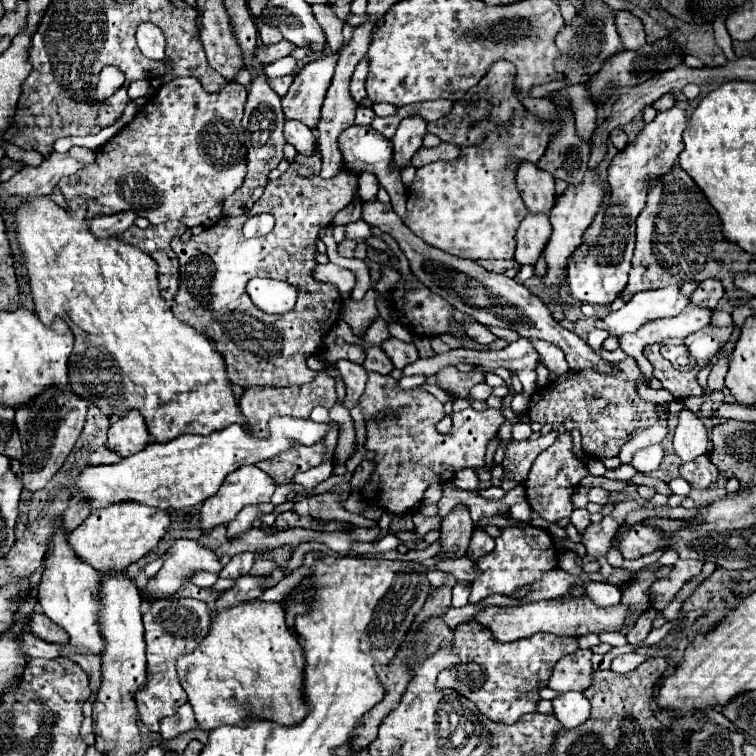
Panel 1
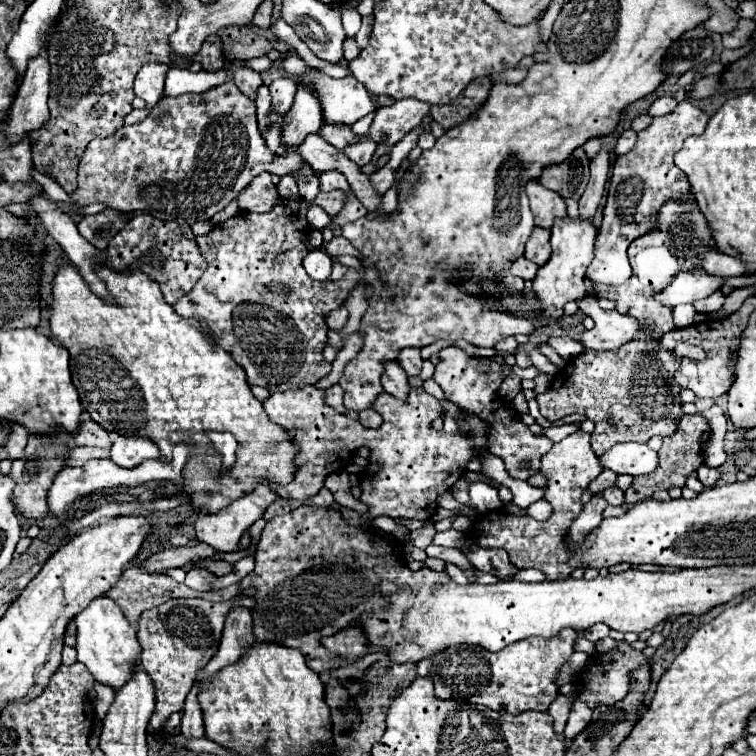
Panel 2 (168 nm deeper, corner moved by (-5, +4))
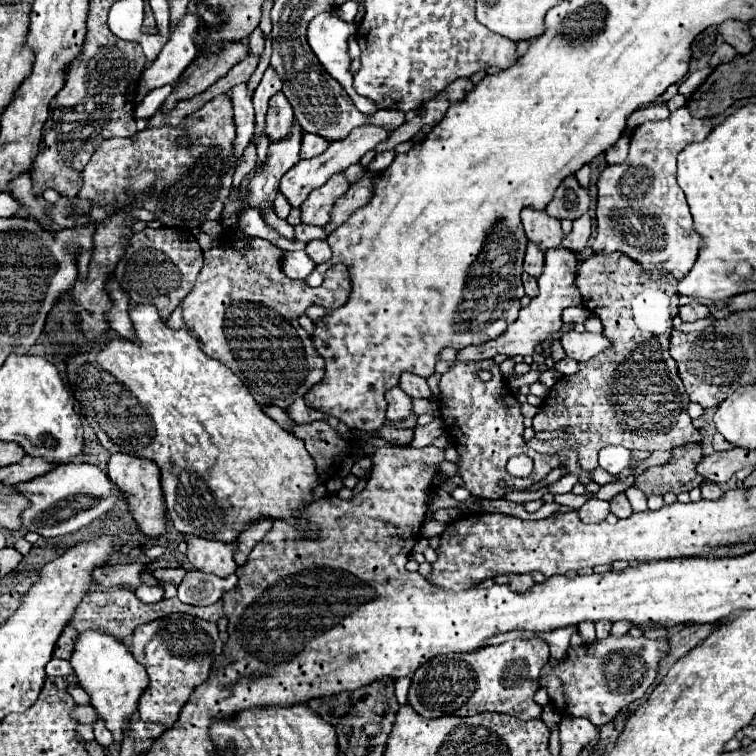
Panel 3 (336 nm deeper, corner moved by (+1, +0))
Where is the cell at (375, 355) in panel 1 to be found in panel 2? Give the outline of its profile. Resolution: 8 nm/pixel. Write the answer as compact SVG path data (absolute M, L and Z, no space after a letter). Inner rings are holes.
M396 361L384 363L384 375L382 375L382 387L386 393L404 399L408 395L408 375L402 371L402 367Z

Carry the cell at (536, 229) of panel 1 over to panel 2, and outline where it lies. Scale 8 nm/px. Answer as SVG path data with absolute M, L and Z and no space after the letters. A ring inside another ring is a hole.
M534 227L528 243L526 243L526 259L534 261L536 265L544 265L550 259L550 231L542 227Z

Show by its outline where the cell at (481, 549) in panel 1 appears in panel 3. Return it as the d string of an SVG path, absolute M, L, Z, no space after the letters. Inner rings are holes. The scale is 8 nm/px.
M500 575L494 581L500 583L500 585L506 583L514 591L530 591L536 585L536 581L532 579L532 575Z

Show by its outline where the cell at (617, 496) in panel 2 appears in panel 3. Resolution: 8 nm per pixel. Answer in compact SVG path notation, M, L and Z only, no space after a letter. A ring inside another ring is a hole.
M618 493L618 495L610 501L610 505L612 505L612 513L614 513L618 519L630 517L630 515L634 513L634 509L632 509L632 505L630 505L630 501L626 499L624 493Z

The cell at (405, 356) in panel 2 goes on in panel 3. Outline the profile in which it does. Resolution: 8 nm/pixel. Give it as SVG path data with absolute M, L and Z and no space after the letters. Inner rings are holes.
M402 373L400 389L406 391L410 395L410 399L430 399L430 395L432 395L426 379L412 375L412 373Z

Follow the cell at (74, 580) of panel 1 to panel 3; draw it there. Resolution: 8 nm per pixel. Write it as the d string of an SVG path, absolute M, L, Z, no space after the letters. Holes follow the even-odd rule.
M92 629L78 637L70 665L78 677L78 685L90 695L90 705L98 711L100 719L104 719L108 731L114 735L114 743L122 743L128 721L136 713L138 699L148 687L146 669L136 663L130 649L116 637Z

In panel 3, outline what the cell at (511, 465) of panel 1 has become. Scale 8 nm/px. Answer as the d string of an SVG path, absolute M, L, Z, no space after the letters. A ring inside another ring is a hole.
M496 361L478 363L456 363L440 381L440 417L446 433L454 439L458 451L458 473L462 477L462 487L466 487L474 497L482 499L502 499L508 491L526 491L536 483L542 483L546 475L562 467L564 459L560 455L542 455L532 451L522 439L524 423L520 413L520 403L508 387L506 379L498 371ZM486 369L492 373L490 381L482 381L478 371ZM526 453L534 461L534 471L530 477L510 477L506 471L506 461L512 455ZM500 481L504 489L500 489Z

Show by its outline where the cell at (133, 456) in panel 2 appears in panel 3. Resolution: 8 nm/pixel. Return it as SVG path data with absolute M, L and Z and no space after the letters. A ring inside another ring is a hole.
M116 453L110 457L108 477L112 479L112 483L116 483L116 487L120 487L120 491L124 491L126 501L128 501L128 511L132 513L140 531L150 539L162 537L166 533L166 509L164 509L164 501L162 501L158 465L148 459Z

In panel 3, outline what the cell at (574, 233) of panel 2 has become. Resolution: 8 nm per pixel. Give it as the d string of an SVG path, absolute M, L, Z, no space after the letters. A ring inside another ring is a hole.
M552 249L546 253L546 263L544 263L544 273L538 277L538 287L540 287L540 295L534 297L530 301L530 305L526 309L520 311L518 319L512 323L512 327L508 327L508 331L504 331L504 335L500 335L500 339L476 345L476 347L466 347L462 351L456 353L454 361L438 361L436 363L436 371L442 375L444 371L448 371L448 367L452 367L452 363L456 361L482 361L482 359L492 359L498 353L504 353L508 357L516 357L516 355L530 355L534 353L534 347L546 339L550 339L554 333L558 333L562 329L562 309L570 307L570 305L580 305L582 303L582 295L576 287L576 271L578 271L578 255L566 249Z

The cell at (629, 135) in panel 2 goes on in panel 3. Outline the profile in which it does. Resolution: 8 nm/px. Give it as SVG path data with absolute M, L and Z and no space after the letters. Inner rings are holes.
M622 135L622 137L616 141L616 145L606 151L606 163L608 163L608 165L622 163L622 161L626 159L626 155L628 155L628 137Z

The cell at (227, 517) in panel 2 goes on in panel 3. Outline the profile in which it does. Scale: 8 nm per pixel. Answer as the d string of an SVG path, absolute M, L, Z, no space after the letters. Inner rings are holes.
M186 535L186 543L188 543L186 557L194 565L194 569L218 577L228 577L236 571L238 565L234 563L232 557L236 543L224 545L220 541L206 541L196 535Z

